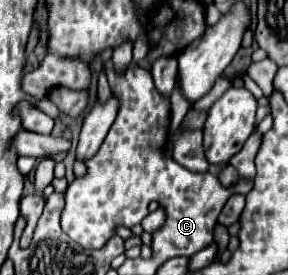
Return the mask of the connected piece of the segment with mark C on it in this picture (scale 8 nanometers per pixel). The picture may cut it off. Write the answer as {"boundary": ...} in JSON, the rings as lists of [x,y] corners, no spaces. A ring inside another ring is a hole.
{"boundary":[[[112,59],[103,63],[106,67],[106,75],[111,91],[114,91],[120,97],[120,111],[118,117],[112,125],[112,129],[106,135],[106,141],[102,143],[102,147],[98,149],[98,153],[84,161],[86,165],[86,173],[82,177],[76,177],[72,181],[72,185],[66,191],[66,207],[62,213],[62,229],[64,233],[82,245],[84,249],[102,249],[104,243],[114,235],[116,225],[124,225],[124,227],[132,227],[138,225],[146,215],[148,215],[148,205],[153,201],[158,201],[160,207],[166,211],[166,221],[164,221],[164,231],[166,231],[166,241],[164,241],[164,251],[166,257],[192,257],[194,253],[202,251],[204,247],[208,247],[208,243],[214,239],[214,227],[216,227],[216,219],[224,207],[224,203],[228,201],[228,197],[232,195],[246,195],[252,185],[254,185],[254,157],[260,149],[262,143],[262,133],[252,133],[248,137],[248,141],[244,143],[244,147],[232,157],[232,165],[238,171],[238,183],[232,187],[222,187],[218,179],[214,179],[210,173],[194,173],[188,171],[186,167],[178,165],[172,157],[164,155],[164,147],[168,145],[168,133],[170,133],[170,119],[172,119],[172,111],[170,111],[170,99],[164,97],[162,93],[158,93],[158,89],[154,87],[152,75],[148,69],[130,63],[122,73],[114,69]]]}

